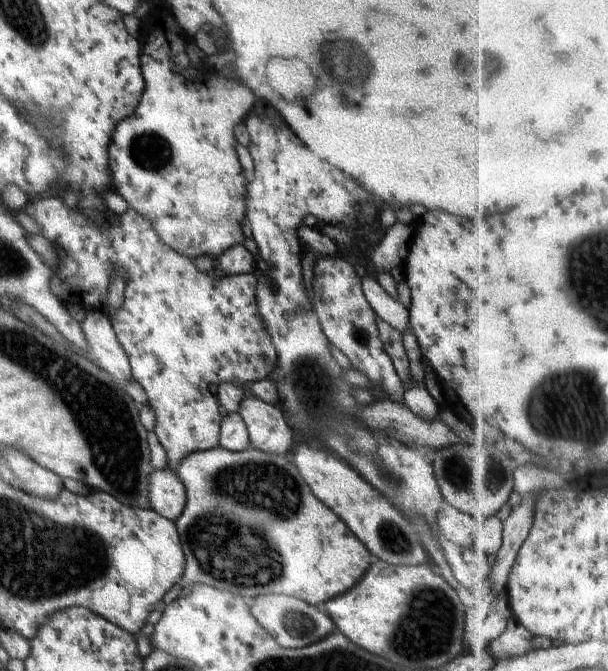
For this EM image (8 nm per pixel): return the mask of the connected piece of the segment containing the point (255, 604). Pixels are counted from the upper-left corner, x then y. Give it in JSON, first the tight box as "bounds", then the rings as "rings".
{"bounds":[249,594,336,649],"rings":[[[267,594],[254,597],[249,602],[252,604],[250,606],[252,616],[285,649],[309,647],[312,643],[318,642],[329,634],[336,632],[334,622],[332,622],[332,619],[326,613],[320,612],[314,605],[308,604],[298,598]]]}

